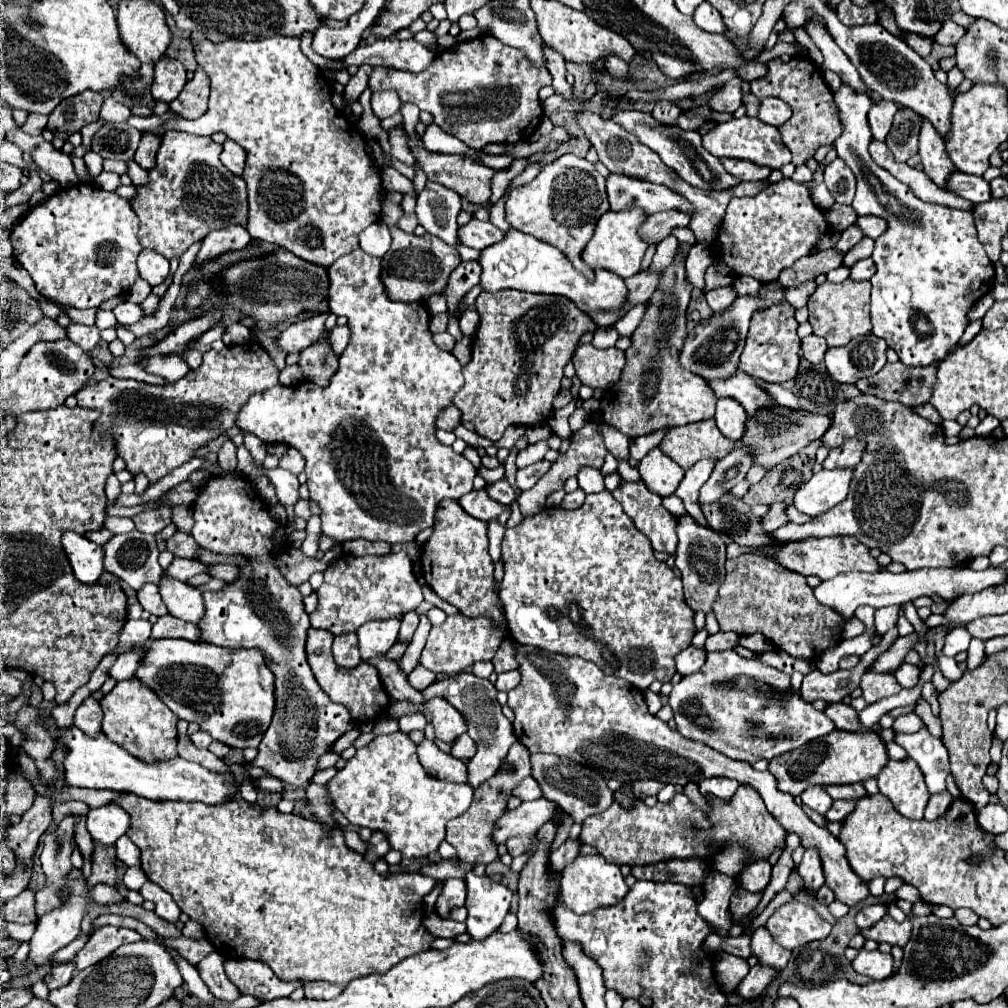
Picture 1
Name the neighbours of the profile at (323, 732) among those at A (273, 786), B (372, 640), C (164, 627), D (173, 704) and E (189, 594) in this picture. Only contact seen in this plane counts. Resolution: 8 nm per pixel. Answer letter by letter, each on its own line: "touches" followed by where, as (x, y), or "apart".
A: touches (276, 778)
B: apart
C: touches (198, 631)
D: touches (267, 668)
E: touches (203, 607)

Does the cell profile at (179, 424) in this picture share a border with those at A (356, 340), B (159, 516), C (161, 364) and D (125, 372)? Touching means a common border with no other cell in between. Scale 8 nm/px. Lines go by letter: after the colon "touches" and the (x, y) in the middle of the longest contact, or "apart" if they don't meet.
A: touches (250, 397)
B: apart
C: touches (181, 377)
D: touches (139, 380)

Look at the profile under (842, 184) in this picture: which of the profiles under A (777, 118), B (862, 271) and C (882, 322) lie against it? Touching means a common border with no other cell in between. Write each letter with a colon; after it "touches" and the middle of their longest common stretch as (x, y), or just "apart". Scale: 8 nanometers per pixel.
A: apart
B: apart
C: touches (853, 174)

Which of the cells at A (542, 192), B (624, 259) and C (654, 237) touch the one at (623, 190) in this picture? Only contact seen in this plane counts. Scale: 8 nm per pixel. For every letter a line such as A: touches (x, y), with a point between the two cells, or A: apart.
A: touches (607, 194)
B: touches (629, 207)
C: touches (670, 210)

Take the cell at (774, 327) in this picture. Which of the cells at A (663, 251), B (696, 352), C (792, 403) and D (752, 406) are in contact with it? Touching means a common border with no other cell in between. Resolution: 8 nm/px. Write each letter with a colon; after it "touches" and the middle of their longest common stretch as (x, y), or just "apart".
A: apart
B: touches (748, 330)
C: touches (772, 382)
D: touches (750, 376)

